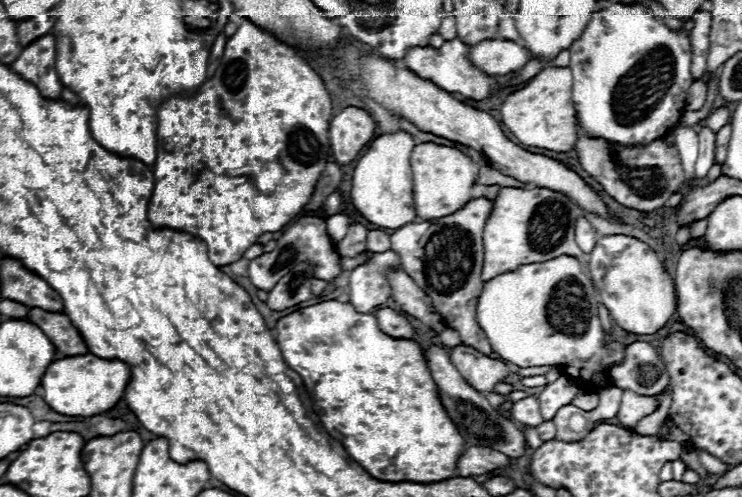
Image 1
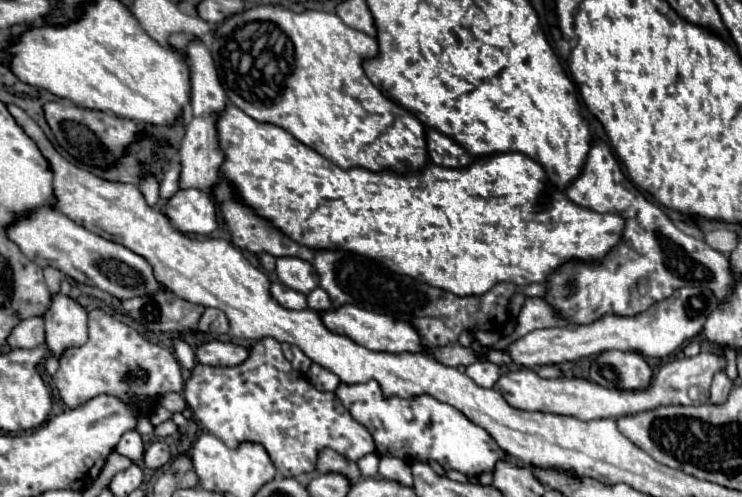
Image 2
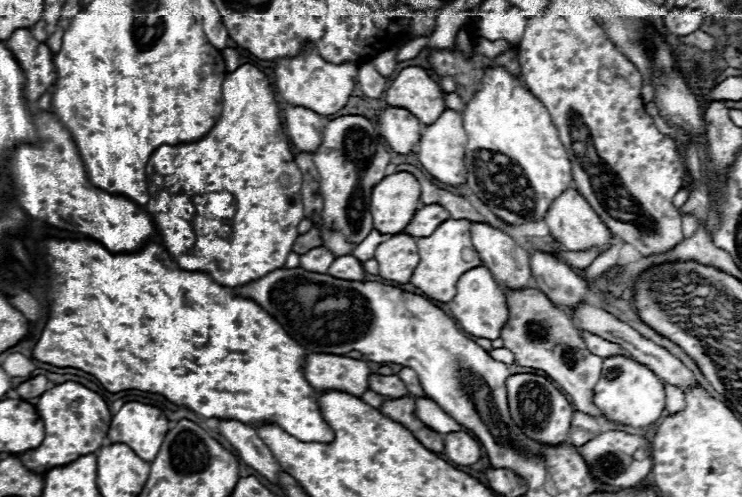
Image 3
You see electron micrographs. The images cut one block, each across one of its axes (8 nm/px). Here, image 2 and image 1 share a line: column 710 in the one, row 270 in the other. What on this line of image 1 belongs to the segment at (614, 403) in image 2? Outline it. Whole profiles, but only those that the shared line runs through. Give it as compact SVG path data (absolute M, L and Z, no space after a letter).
M386 250L350 272L350 304L356 312L368 314L390 298L390 284L384 278L384 268L400 266L398 254Z

